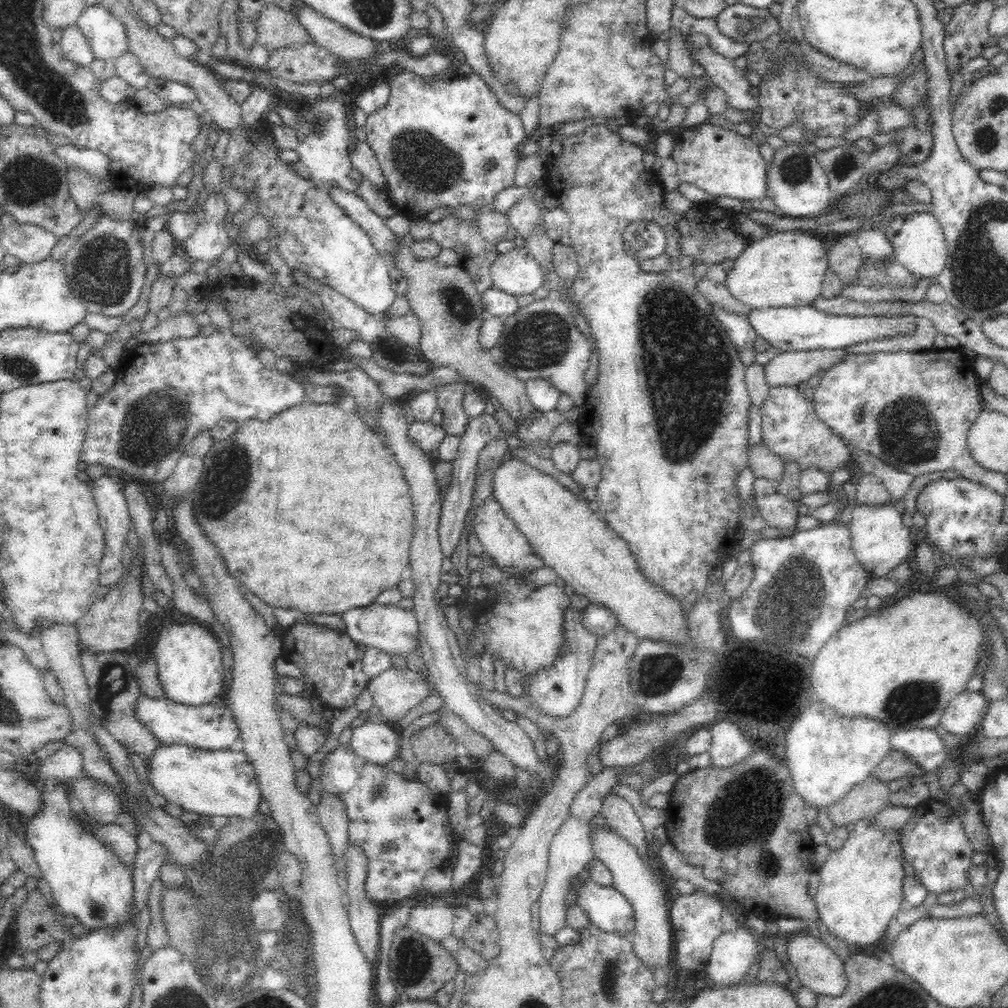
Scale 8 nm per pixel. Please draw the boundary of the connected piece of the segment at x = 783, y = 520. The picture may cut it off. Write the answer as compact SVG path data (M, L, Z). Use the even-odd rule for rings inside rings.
M778 492L756 496L760 514L767 522L767 526L778 528L783 536L792 536L796 532L796 519L801 514L795 508L794 501Z

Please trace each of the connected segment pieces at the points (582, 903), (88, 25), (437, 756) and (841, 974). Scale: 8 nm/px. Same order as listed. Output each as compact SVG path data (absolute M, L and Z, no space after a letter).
M578 876L573 879L571 887L577 890L576 904L602 932L626 934L634 931L634 907L616 888L601 886L592 880L580 883Z
M99 5L87 6L75 22L84 33L98 60L115 62L128 48L126 27L111 12Z
M437 722L429 724L411 736L414 756L420 763L455 764L455 746L457 742Z
M799 932L798 935L790 936L786 944L788 944L790 964L796 969L801 982L800 986L812 990L817 995L826 996L840 996L846 990L848 975L844 969L845 962L819 938L812 936L809 932Z

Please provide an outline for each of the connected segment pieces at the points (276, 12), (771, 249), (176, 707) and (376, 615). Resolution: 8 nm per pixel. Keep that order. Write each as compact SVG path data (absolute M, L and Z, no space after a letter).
M267 5L260 10L254 22L258 40L266 50L278 48L300 48L312 42L306 27L298 21L294 12Z
M777 231L760 240L750 241L734 260L724 284L734 297L748 304L752 310L812 305L820 297L821 284L829 268L828 254L822 238L810 231Z
M142 694L136 700L136 715L146 725L146 729L164 745L177 744L204 750L224 750L234 746L234 742L240 736L240 729L230 706L222 702L192 706L174 702L166 696L148 698Z
M375 602L361 607L346 610L341 614L346 624L345 632L360 647L374 645L376 649L388 653L390 658L394 654L407 658L414 650L421 650L418 641L419 624L414 610L404 610L398 605L381 605Z

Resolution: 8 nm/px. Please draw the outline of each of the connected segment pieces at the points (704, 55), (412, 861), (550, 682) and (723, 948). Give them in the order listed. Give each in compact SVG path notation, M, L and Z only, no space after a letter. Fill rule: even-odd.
M709 46L690 50L690 57L692 62L698 61L702 65L709 82L726 92L729 106L738 110L753 110L756 117L759 116L758 97L752 96L750 83L733 61L714 52Z
M348 744L340 745L326 754L320 766L320 780L323 792L333 794L346 807L349 843L360 846L366 852L366 893L373 900L406 900L411 894L424 891L423 880L431 868L447 865L452 844L445 832L445 824L450 823L446 797L432 791L427 782L406 780L386 765L369 763L365 758L358 756ZM381 786L386 790L377 793L375 790ZM390 844L394 845L391 850L383 848Z
M568 607L564 622L564 648L560 656L548 670L536 672L530 680L530 688L526 690L530 703L550 717L567 717L581 703L587 674L591 668L591 658L598 640L598 636L582 624L582 611Z
M744 923L733 931L723 932L715 941L711 956L706 964L707 982L716 986L728 986L742 982L747 970L759 957L758 943Z

